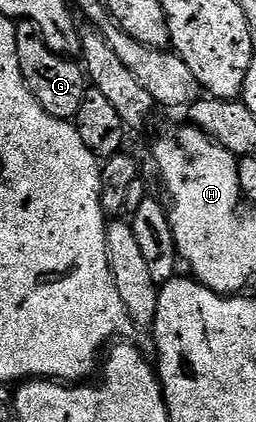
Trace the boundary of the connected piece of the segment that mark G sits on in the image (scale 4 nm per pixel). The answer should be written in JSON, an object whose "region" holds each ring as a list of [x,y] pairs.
{"region":[[[21,21],[17,25],[17,54],[19,67],[25,80],[25,86],[35,95],[35,99],[51,115],[61,121],[76,118],[79,103],[83,103],[83,95],[87,88],[85,70],[76,60],[60,57],[41,37],[41,32],[30,21]]]}

